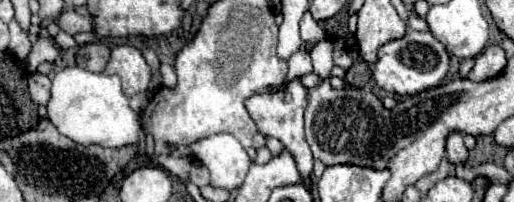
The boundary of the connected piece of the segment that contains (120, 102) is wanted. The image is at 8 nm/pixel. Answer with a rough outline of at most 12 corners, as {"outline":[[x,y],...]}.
{"outline":[[77,65],[53,79],[47,113],[79,145],[139,143],[117,75]]}

